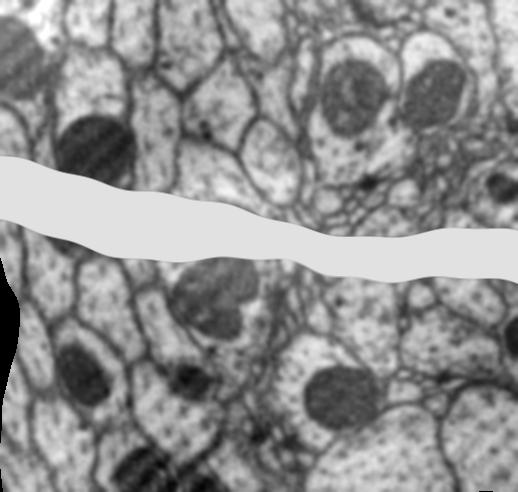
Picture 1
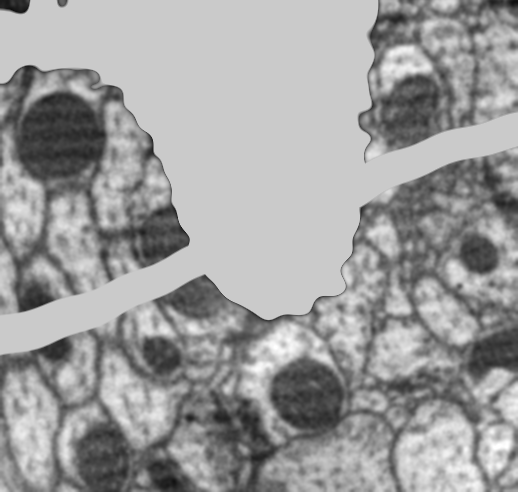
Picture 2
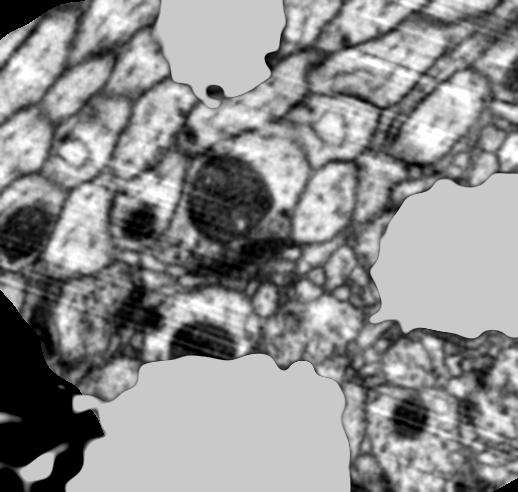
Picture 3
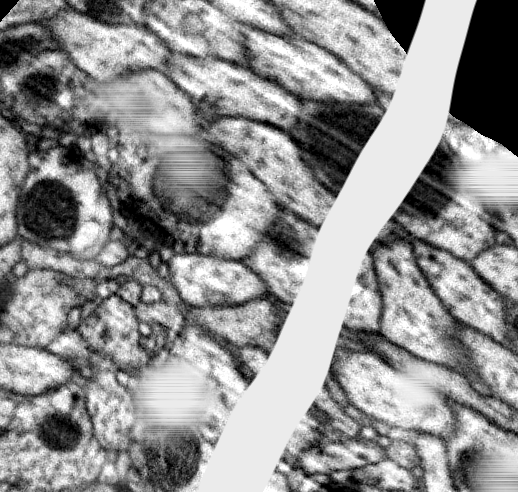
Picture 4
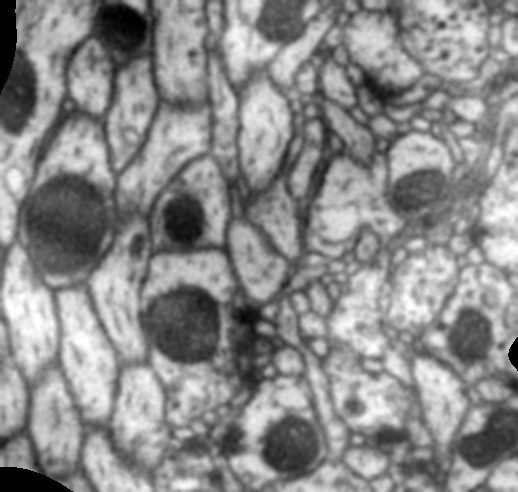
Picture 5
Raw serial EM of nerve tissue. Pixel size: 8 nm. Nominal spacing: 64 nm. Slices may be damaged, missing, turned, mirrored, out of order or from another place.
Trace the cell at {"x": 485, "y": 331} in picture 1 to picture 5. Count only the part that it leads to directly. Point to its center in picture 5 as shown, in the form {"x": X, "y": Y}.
{"x": 372, "y": 404}

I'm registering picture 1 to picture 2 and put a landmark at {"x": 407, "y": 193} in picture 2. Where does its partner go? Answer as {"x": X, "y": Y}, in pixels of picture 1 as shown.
{"x": 427, "y": 149}

